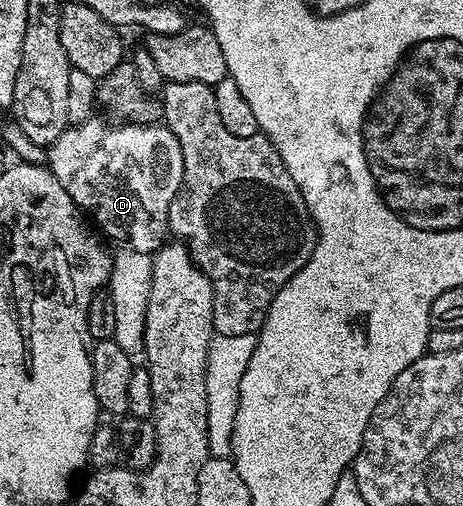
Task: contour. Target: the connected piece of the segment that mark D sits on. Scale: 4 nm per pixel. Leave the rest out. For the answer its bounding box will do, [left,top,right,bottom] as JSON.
[47,115,183,254]

